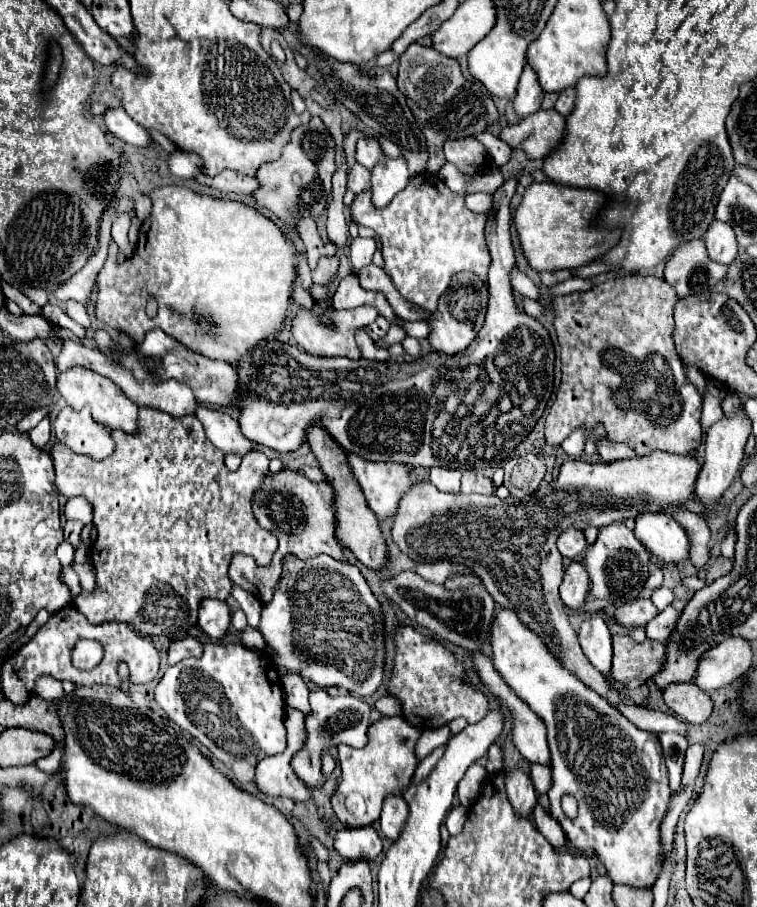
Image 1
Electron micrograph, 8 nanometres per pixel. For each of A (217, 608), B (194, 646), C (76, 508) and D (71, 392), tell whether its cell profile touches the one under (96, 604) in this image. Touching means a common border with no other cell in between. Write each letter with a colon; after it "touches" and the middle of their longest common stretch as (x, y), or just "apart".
A: touches (201, 602)
B: touches (180, 638)
C: touches (89, 503)
D: touches (127, 432)

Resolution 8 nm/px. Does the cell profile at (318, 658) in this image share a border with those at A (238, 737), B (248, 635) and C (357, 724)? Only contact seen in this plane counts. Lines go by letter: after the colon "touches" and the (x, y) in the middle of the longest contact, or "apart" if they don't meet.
A: touches (273, 661)
B: touches (262, 638)
C: touches (353, 694)

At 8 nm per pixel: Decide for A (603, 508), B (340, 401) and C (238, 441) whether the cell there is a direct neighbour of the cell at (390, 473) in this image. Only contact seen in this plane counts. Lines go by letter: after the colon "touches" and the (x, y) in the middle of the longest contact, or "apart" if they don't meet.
A: touches (400, 499)
B: touches (377, 461)
C: apart

